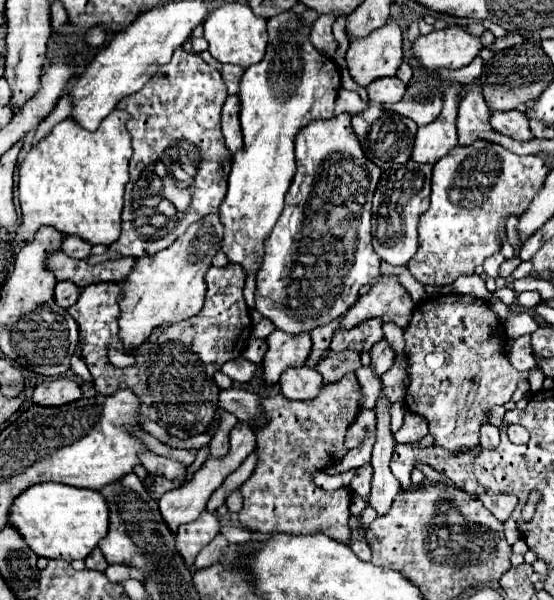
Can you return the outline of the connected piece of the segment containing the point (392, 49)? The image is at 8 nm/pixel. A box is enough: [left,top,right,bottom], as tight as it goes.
[346,21,402,87]

